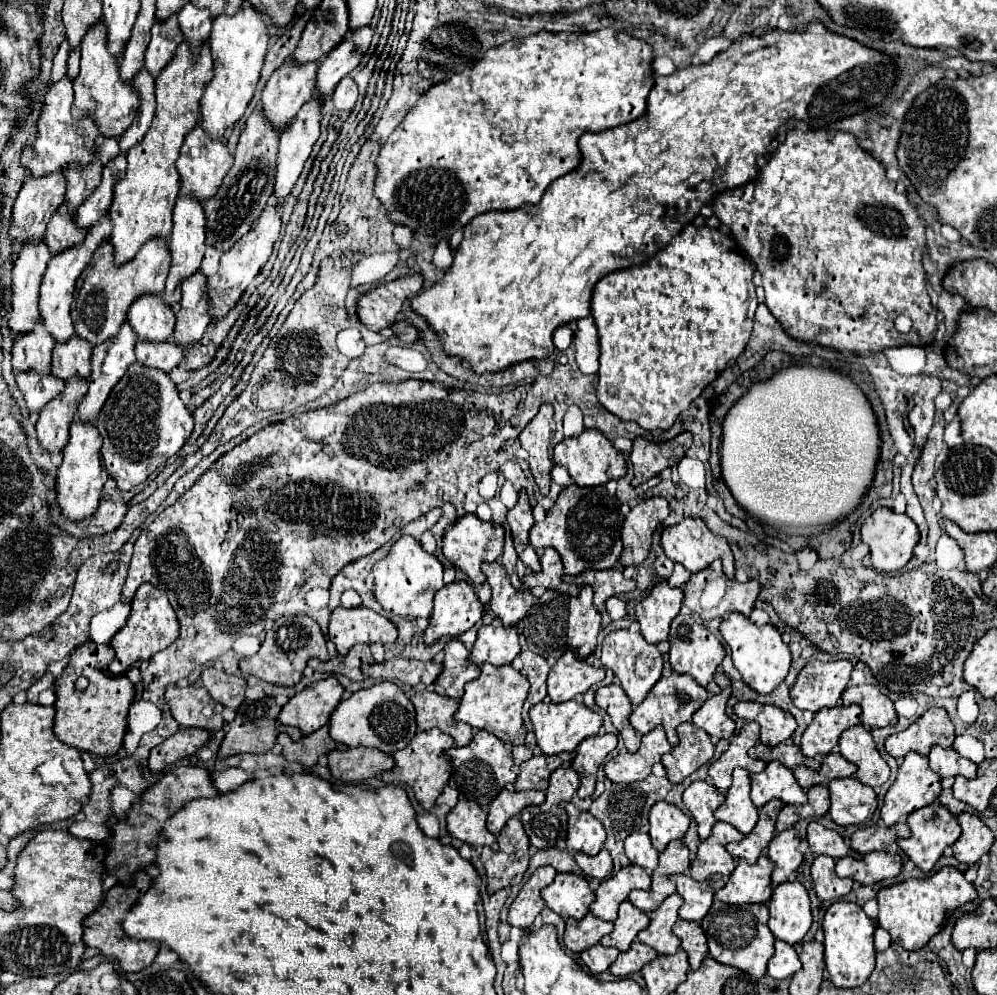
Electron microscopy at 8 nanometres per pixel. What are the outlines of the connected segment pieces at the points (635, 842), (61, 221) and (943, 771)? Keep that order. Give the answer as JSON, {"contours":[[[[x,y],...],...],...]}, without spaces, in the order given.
{"contours":[[[[634,832],[626,838],[626,856],[632,864],[642,866],[646,872],[652,872],[658,866],[658,850],[654,850],[650,836],[642,832]]],[[[62,204],[50,218],[46,228],[46,244],[50,246],[50,252],[56,254],[58,250],[66,250],[66,246],[74,246],[74,242],[82,242],[86,236],[86,228],[80,228],[68,208],[68,204]]],[[[934,746],[928,754],[930,758],[930,768],[944,776],[966,776],[966,778],[976,778],[976,764],[962,758],[954,748],[942,748]]]]}

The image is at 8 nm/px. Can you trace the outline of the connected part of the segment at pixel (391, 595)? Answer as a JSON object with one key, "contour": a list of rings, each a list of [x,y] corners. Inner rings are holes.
{"contour":[[[402,536],[394,542],[388,556],[378,560],[372,568],[374,572],[374,596],[382,604],[384,610],[406,616],[406,618],[430,618],[432,614],[432,598],[444,586],[442,580],[442,562],[428,554],[420,542],[412,536]]]}

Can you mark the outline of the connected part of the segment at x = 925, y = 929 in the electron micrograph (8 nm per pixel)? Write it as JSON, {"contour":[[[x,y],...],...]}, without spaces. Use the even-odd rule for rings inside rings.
{"contour":[[[942,866],[936,874],[928,878],[910,878],[906,882],[882,888],[876,900],[880,908],[878,926],[890,932],[892,942],[900,944],[906,950],[920,950],[934,934],[938,934],[946,914],[954,912],[966,902],[976,900],[976,888],[964,878],[958,868]]]}

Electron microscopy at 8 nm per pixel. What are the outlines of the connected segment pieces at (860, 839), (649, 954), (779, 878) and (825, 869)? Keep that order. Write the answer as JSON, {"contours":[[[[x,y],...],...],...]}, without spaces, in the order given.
{"contours":[[[[898,822],[894,826],[868,826],[868,828],[858,828],[850,836],[850,846],[864,856],[874,850],[884,850],[898,838],[908,838],[908,836],[910,828],[906,822]]],[[[634,940],[632,946],[630,946],[630,950],[618,954],[616,962],[610,966],[610,972],[612,972],[614,976],[618,976],[618,978],[628,976],[628,974],[634,974],[634,972],[640,972],[642,966],[648,964],[650,960],[654,960],[656,956],[658,956],[658,954],[656,954],[650,946]]],[[[794,828],[776,834],[776,838],[770,842],[768,856],[776,864],[772,872],[774,884],[786,882],[788,876],[796,872],[798,866],[802,864],[802,852],[798,850],[798,844],[800,844],[800,834]]],[[[816,856],[812,862],[814,890],[820,900],[834,900],[834,898],[844,896],[852,890],[854,880],[840,878],[834,872],[834,864],[836,864],[836,860],[830,856]]]]}

